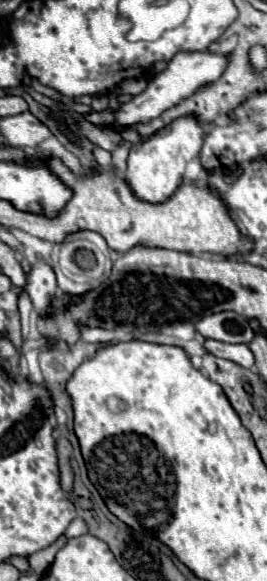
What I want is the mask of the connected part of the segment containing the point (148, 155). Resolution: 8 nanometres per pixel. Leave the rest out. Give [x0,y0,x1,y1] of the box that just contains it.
[125,115,203,203]

